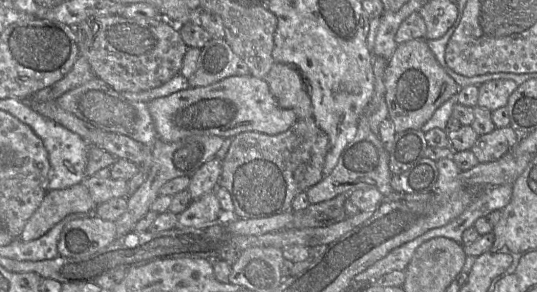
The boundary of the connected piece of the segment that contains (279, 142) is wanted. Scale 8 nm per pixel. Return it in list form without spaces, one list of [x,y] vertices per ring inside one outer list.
[[[297,118],[287,131],[277,135],[240,133],[231,139],[221,162],[219,186],[230,193],[239,218],[266,218],[293,211],[295,196],[323,179],[328,145],[327,134],[313,118]]]

